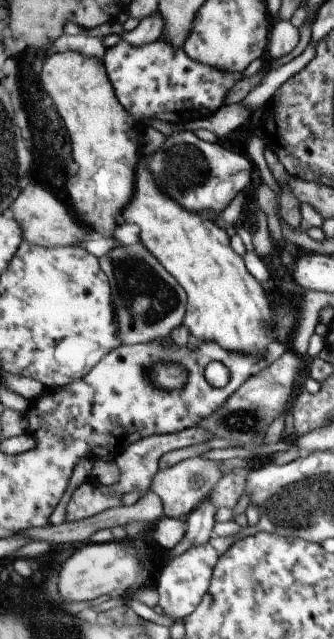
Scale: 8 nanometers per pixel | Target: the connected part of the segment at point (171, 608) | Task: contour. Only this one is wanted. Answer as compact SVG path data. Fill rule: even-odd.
M208 543L189 547L183 554L174 556L161 564L161 571L154 585L159 603L165 615L182 619L192 613L200 603L209 586L211 573L218 563L219 554Z

